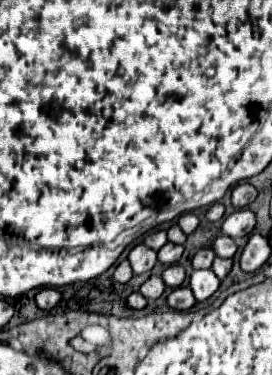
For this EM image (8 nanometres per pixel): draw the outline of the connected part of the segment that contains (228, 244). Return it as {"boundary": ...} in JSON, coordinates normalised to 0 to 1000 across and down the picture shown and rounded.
{"boundary":[[[801,629],[787,640],[779,661],[787,661],[794,683],[809,683],[809,688],[853,688],[868,677],[868,667],[875,667],[875,656],[860,651],[860,640],[846,629]]]}

